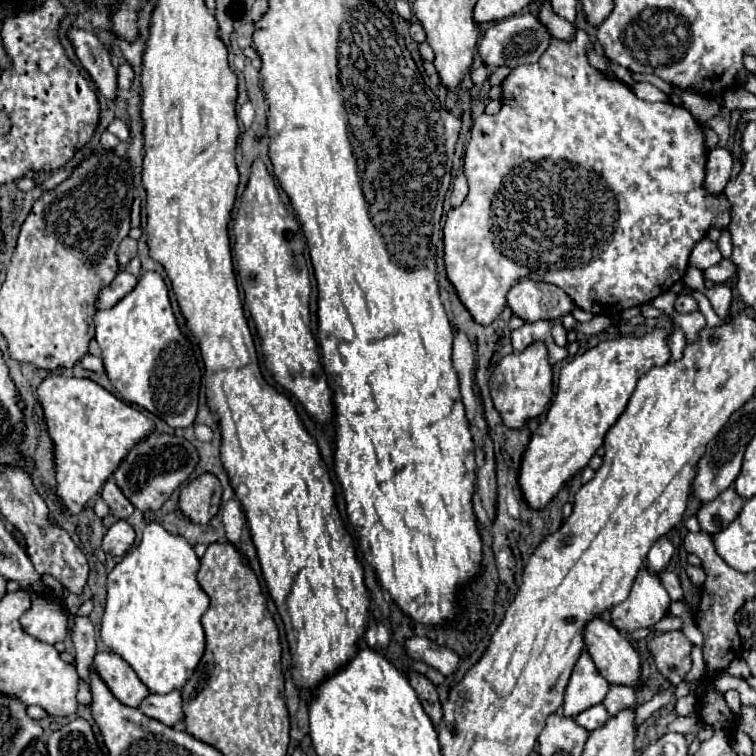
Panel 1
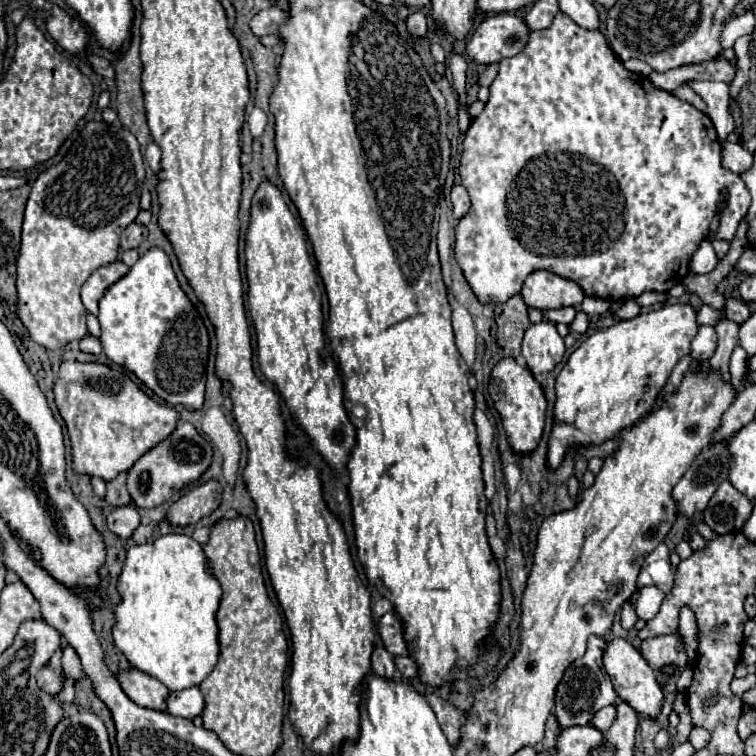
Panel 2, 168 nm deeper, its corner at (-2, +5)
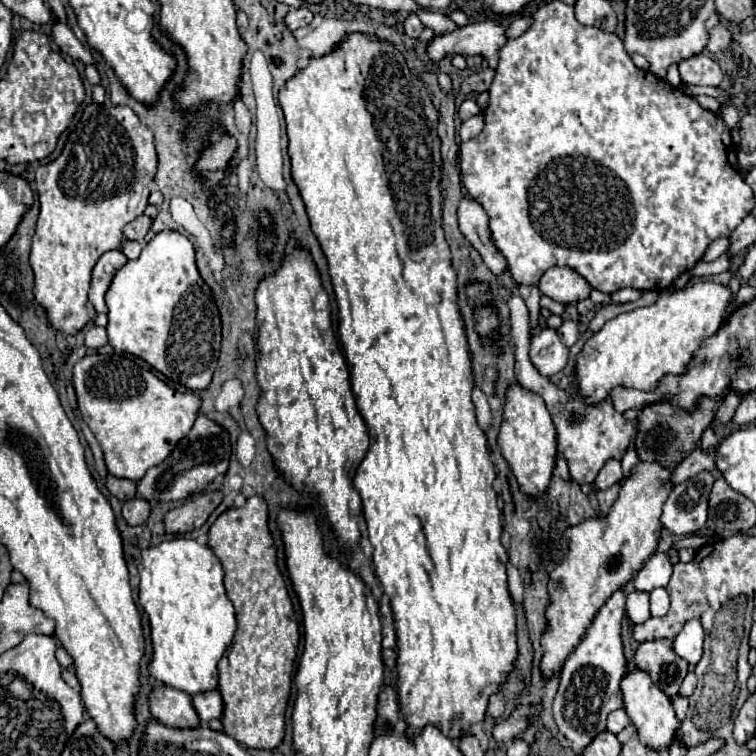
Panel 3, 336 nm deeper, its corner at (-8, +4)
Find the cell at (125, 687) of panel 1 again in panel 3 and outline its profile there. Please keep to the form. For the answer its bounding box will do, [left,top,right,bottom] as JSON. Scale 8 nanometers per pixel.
[148,686,200,728]

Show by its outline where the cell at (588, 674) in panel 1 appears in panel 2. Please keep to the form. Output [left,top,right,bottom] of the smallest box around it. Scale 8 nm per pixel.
[554,637,618,729]

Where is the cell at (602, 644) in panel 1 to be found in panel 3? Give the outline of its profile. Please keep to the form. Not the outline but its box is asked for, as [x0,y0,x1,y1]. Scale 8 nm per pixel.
[620,668,678,750]

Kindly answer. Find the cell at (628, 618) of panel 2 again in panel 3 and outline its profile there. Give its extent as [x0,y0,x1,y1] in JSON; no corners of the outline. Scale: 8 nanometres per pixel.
[634,552,672,592]

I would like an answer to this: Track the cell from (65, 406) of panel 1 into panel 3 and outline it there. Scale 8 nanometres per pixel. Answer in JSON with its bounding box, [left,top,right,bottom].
[72,356,200,482]

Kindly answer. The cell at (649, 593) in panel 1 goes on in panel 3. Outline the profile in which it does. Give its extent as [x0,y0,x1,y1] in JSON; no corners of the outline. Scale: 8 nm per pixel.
[650,588,670,616]

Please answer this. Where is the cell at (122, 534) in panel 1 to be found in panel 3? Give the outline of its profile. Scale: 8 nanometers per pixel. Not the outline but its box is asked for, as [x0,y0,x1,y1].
[122,498,150,526]

